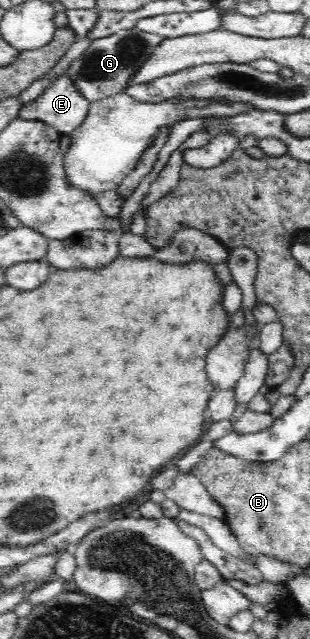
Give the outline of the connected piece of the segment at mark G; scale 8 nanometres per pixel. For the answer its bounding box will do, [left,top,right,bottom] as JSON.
[67,28,164,103]

